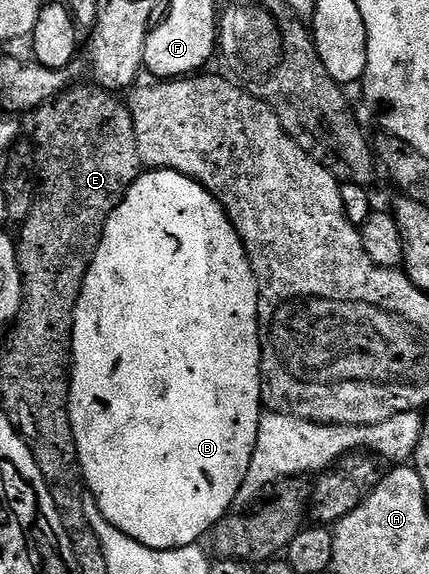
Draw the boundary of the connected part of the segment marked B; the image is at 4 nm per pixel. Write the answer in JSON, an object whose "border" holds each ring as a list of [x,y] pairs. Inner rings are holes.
{"border":[[[152,170],[140,174],[139,179],[129,188],[129,192],[123,197],[123,203],[111,214],[103,228],[103,238],[99,241],[99,247],[95,253],[95,258],[91,261],[89,272],[83,281],[81,296],[77,300],[75,309],[75,327],[71,329],[71,396],[69,405],[71,408],[71,427],[73,436],[77,444],[79,453],[79,463],[83,469],[83,481],[90,497],[93,499],[93,506],[103,513],[102,521],[106,525],[112,526],[124,538],[132,538],[141,544],[145,544],[154,550],[176,550],[182,546],[194,546],[200,541],[199,537],[203,533],[206,535],[214,526],[226,518],[231,505],[236,505],[239,497],[239,489],[249,472],[249,464],[253,460],[253,448],[257,444],[257,432],[259,431],[259,416],[264,409],[263,404],[263,377],[261,376],[261,344],[259,343],[259,285],[255,282],[255,273],[247,259],[247,253],[243,247],[243,242],[237,236],[237,232],[231,227],[231,221],[227,218],[227,213],[220,206],[219,201],[205,189],[199,182],[194,182],[191,178],[186,178],[184,174],[178,174],[175,170]]]}

